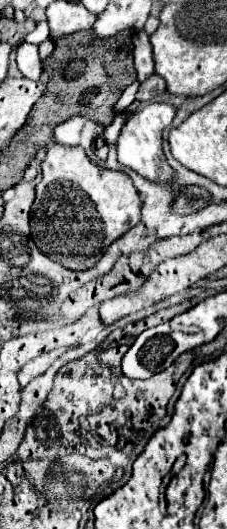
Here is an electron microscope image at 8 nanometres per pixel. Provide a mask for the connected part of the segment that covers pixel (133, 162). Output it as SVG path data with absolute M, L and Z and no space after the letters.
M149 103L143 109L135 111L133 117L121 129L121 135L117 139L117 161L153 183L171 183L175 179L175 171L163 155L161 133L173 121L173 117L175 107L169 103Z

